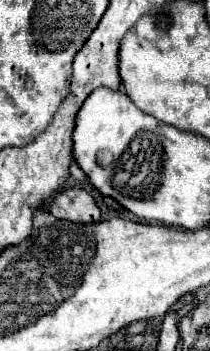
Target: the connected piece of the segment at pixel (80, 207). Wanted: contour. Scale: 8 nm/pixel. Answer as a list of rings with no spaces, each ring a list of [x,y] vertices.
[[[69,187],[57,193],[53,203],[49,205],[49,213],[57,219],[67,219],[71,223],[95,223],[101,215],[91,193],[81,187]]]

